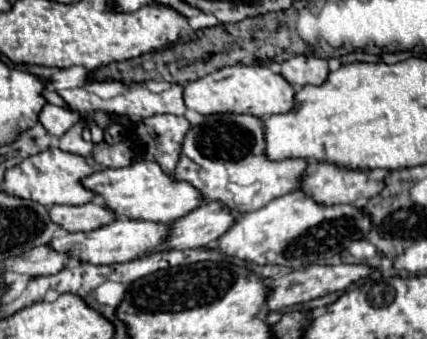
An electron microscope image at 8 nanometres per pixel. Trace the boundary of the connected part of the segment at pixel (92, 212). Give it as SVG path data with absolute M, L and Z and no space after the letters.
M90 201L84 205L76 205L76 207L54 205L48 211L52 213L52 221L56 221L58 225L62 225L64 229L72 233L100 229L118 219L118 215L100 201Z

